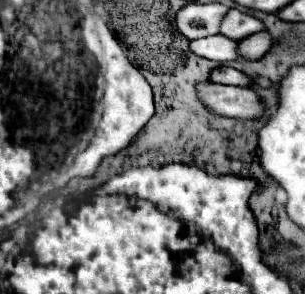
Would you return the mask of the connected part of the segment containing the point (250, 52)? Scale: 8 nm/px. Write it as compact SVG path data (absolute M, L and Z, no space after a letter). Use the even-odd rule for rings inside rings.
M257 32L245 40L239 40L239 54L243 60L257 60L271 50L273 38L269 32Z

